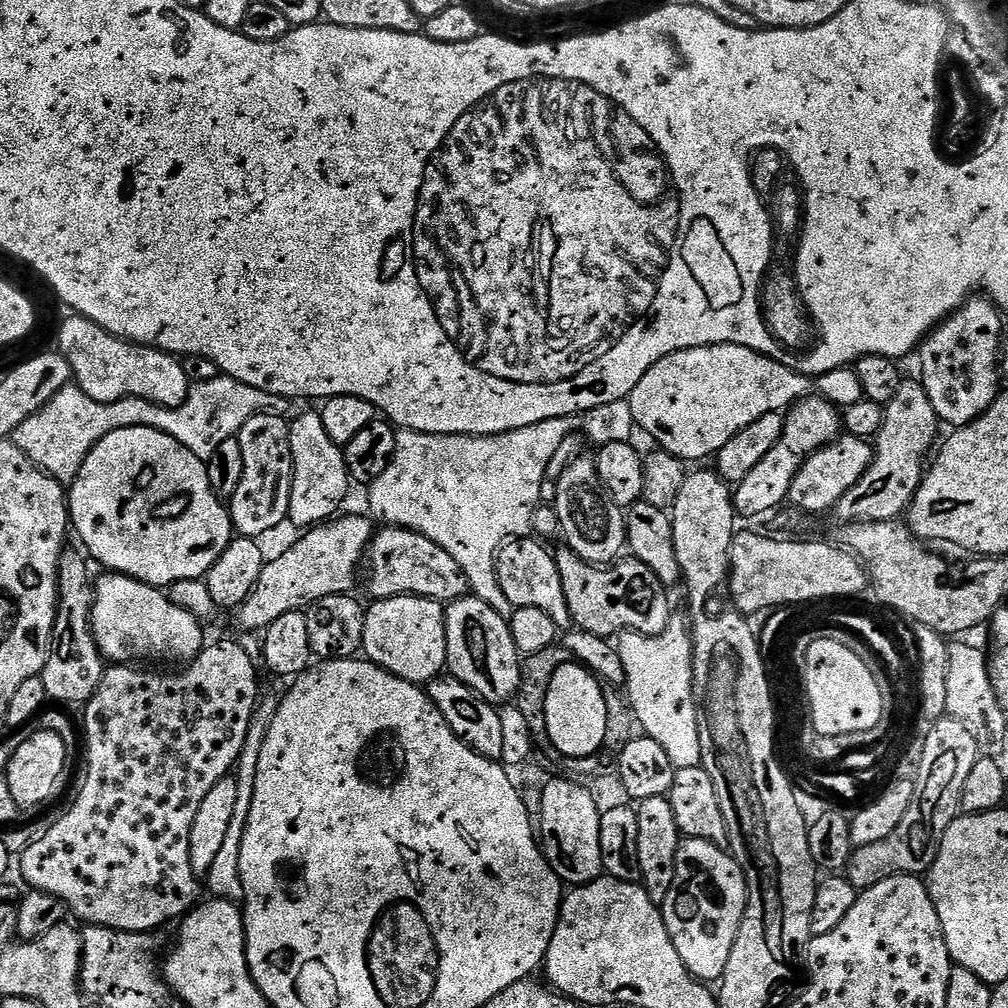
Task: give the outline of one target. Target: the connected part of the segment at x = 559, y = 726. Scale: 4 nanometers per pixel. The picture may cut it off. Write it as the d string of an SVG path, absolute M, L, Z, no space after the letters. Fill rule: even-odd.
M569 662L554 672L546 695L545 714L546 730L549 731L550 742L557 753L561 752L561 757L583 760L584 757L592 756L604 747L604 739L606 738L606 701L600 689L600 680L583 664Z

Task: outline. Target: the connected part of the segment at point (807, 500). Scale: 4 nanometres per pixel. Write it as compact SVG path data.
M841 435L833 444L819 448L813 456L808 456L802 466L794 474L790 482L787 503L793 504L800 512L828 512L831 513L837 502L856 485L870 470L874 448L869 441L857 436Z

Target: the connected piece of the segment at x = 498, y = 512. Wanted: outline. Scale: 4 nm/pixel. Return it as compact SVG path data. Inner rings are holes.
M567 416L550 418L546 422L538 422L534 426L526 426L522 430L510 430L506 434L498 434L497 436L443 436L442 434L426 434L425 432L409 432L407 430L397 431L394 454L390 458L386 470L382 470L382 474L378 474L378 478L373 484L367 485L369 508L367 511L377 521L379 521L378 519L384 520L380 522L385 525L409 528L412 532L430 538L430 542L442 546L442 550L446 550L446 554L450 554L450 558L454 558L454 562L458 562L458 566L462 566L462 570L468 579L471 595L476 596L482 602L486 602L498 615L505 618L511 617L514 611L512 604L506 598L506 594L502 594L502 586L498 586L496 556L500 553L503 544L508 543L513 538L527 537L533 531L532 520L535 518L536 509L542 504L540 491L544 488L544 475L547 474L548 467L551 466L552 459L556 456L556 451L563 446L564 439L571 434L572 423L573 421Z

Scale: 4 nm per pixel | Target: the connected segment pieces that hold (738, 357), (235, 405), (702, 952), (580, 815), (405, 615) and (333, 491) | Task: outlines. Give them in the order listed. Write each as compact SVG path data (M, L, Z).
M707 344L701 348L687 348L681 352L675 352L666 358L662 358L654 366L650 366L650 370L646 370L646 374L642 374L642 382L638 382L638 386L634 386L634 390L627 401L634 414L636 428L639 431L642 430L646 435L653 436L656 439L655 443L659 447L665 448L670 454L680 457L685 462L693 462L692 460L704 460L707 456L708 459L715 457L716 453L722 450L722 446L726 446L726 442L730 442L730 438L734 438L734 434L746 430L746 426L750 426L750 422L758 422L758 418L762 418L762 414L783 413L785 410L791 409L801 398L813 395L812 380L811 375L793 367L787 368L780 365L778 362L772 361L770 356L764 356L760 352L754 351L753 348L738 346L737 344Z
M223 374L205 384L192 384L186 402L177 408L163 408L142 398L94 402L94 398L87 396L81 388L69 386L58 390L58 394L54 394L46 406L26 418L26 422L18 426L10 439L47 476L70 486L78 478L78 470L82 470L82 462L86 462L90 450L98 446L106 434L114 434L114 430L130 426L153 428L162 434L170 434L170 438L182 442L182 446L186 446L186 450L194 453L199 460L207 462L214 450L222 446L222 442L239 437L242 426L246 426L250 418L259 412L287 417L289 407L290 402L286 397L265 394L254 386L246 386L246 382L238 382Z
M685 839L678 850L674 886L662 906L664 925L686 970L701 982L724 979L730 950L748 904L748 884L736 857L705 840Z
M549 779L542 788L542 832L538 836L542 845L544 857L554 870L554 874L561 882L568 886L589 884L601 875L600 847L598 846L598 830L600 829L601 805L596 805L596 800L580 784L572 780Z
M395 596L367 605L363 655L390 674L411 684L427 685L448 667L445 605L425 596Z
M307 410L301 413L289 423L288 433L292 455L292 489L288 520L296 523L300 530L308 530L331 521L341 511L340 503L348 496L350 477L341 445L334 443L330 434L326 434L326 426L322 426L319 411Z

